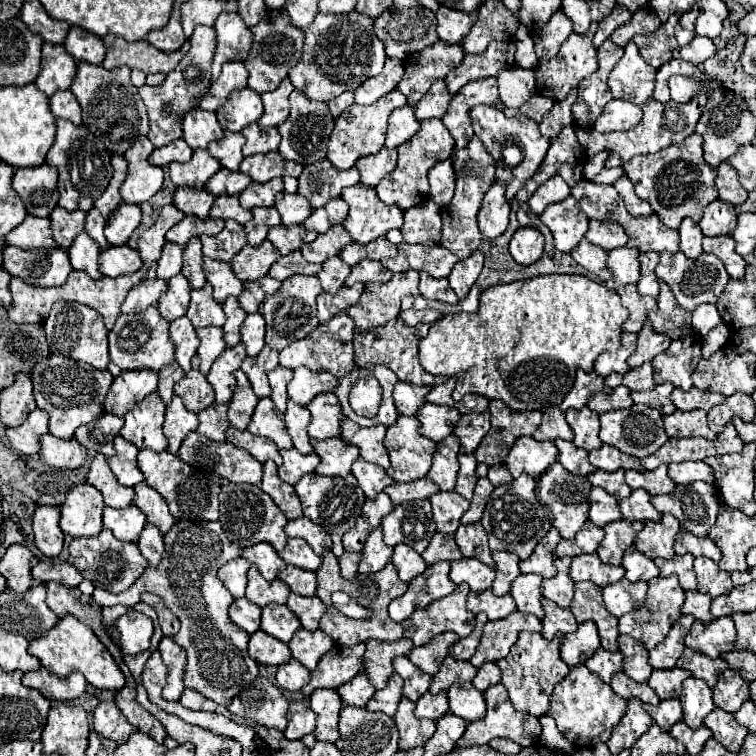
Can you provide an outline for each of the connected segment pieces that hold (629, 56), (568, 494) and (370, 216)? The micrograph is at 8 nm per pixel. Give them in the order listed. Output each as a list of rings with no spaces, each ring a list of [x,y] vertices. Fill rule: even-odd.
[[[630,41],[626,45],[624,57],[618,61],[618,65],[612,69],[608,77],[608,87],[614,99],[624,99],[642,107],[648,99],[652,99],[654,79],[656,79],[654,67],[650,67],[640,57],[636,43]]]
[[[558,461],[552,463],[538,479],[536,495],[538,501],[548,509],[550,513],[550,523],[560,531],[562,539],[574,539],[574,535],[582,529],[582,523],[588,519],[588,499],[586,491],[590,491],[590,481],[586,477],[576,477],[570,475]]]
[[[362,183],[346,187],[342,199],[350,205],[344,227],[356,243],[370,243],[386,235],[390,229],[400,229],[404,223],[402,209],[382,203],[376,191]]]

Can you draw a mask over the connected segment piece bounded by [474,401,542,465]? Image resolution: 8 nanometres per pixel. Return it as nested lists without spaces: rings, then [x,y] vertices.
[[[490,401],[488,405],[490,411],[490,431],[484,435],[476,449],[476,461],[486,463],[486,465],[500,465],[514,441],[522,435],[532,435],[540,421],[542,413],[540,411],[526,411],[526,413],[516,413],[506,407],[502,401]]]

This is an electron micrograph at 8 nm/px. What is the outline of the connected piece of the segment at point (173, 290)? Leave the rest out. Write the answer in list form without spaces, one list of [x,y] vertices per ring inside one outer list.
[[[180,273],[168,281],[168,291],[158,299],[158,309],[166,321],[174,321],[182,317],[190,303],[190,285],[186,277]]]

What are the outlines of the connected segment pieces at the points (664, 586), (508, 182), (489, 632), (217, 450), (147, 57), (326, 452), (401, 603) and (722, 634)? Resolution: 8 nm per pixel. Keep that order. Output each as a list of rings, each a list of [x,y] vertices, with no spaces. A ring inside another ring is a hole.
[[[674,575],[670,577],[656,577],[648,581],[648,599],[646,599],[646,607],[642,607],[642,611],[634,611],[630,615],[620,617],[620,625],[618,631],[624,635],[630,635],[634,639],[638,639],[642,645],[646,645],[648,649],[656,647],[658,643],[662,643],[662,639],[668,635],[670,627],[680,619],[680,609],[684,603],[684,589],[680,587],[678,579]]]
[[[478,105],[478,107],[474,107],[472,113],[470,113],[470,117],[472,117],[474,133],[482,139],[484,147],[486,147],[486,149],[492,153],[492,157],[496,159],[496,179],[506,185],[506,197],[508,197],[508,199],[514,199],[516,191],[518,191],[518,189],[530,179],[530,175],[534,175],[536,169],[540,167],[542,159],[546,157],[546,151],[548,151],[550,141],[540,135],[538,123],[532,121],[530,117],[522,117],[522,115],[520,115],[520,117],[506,117],[502,111],[498,111],[496,107],[490,107],[490,105]],[[514,139],[516,139],[516,145],[518,145],[520,151],[522,151],[522,161],[516,165],[516,169],[504,161],[504,147],[506,147],[506,143],[512,143],[512,145],[514,145]]]
[[[512,613],[498,621],[488,621],[484,625],[484,635],[480,639],[480,645],[476,653],[470,657],[470,663],[478,669],[486,661],[498,661],[506,657],[516,643],[516,637],[520,631],[540,631],[542,623],[538,617],[528,613]]]
[[[188,433],[178,449],[178,457],[194,467],[210,467],[222,479],[234,483],[260,483],[262,463],[248,451],[232,445],[230,441],[218,443],[204,435]]]
[[[112,33],[104,35],[102,41],[106,47],[106,59],[104,59],[102,67],[114,69],[118,65],[128,65],[132,69],[142,69],[144,73],[170,73],[190,47],[186,41],[182,49],[178,49],[174,53],[166,53],[156,47],[150,47],[150,43],[146,43],[146,41],[130,43]]]
[[[332,437],[332,439],[312,439],[312,447],[316,451],[316,455],[320,457],[318,467],[314,469],[314,473],[318,475],[338,475],[338,477],[346,477],[350,473],[352,463],[360,457],[358,449],[354,445],[342,443],[342,439]]]
[[[438,561],[434,565],[428,565],[428,569],[422,575],[418,575],[408,583],[408,591],[402,597],[394,599],[394,603],[390,603],[388,607],[390,617],[400,623],[416,609],[422,609],[432,601],[450,595],[450,591],[454,591],[456,585],[450,581],[448,573],[450,573],[448,561]]]
[[[718,617],[704,625],[696,621],[686,635],[686,647],[694,647],[696,651],[706,653],[708,657],[720,657],[720,653],[732,651],[736,639],[734,621],[730,617]]]

